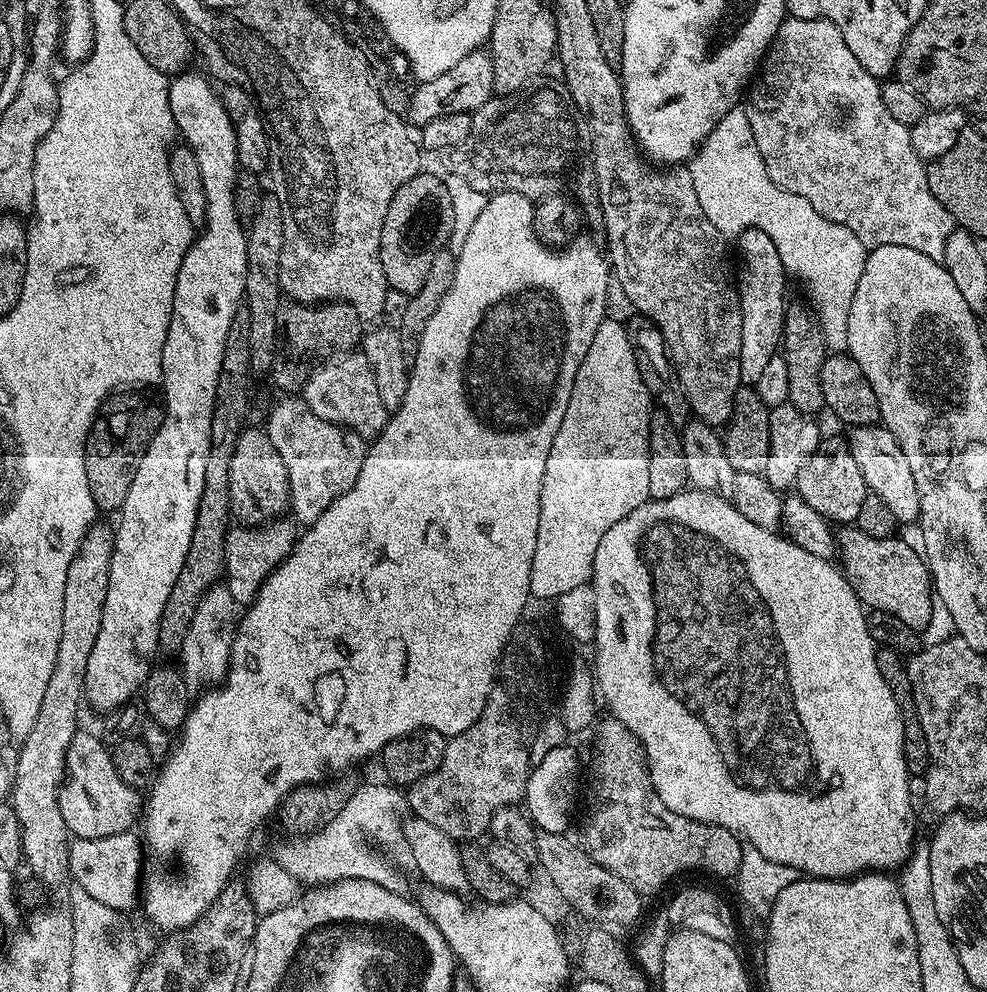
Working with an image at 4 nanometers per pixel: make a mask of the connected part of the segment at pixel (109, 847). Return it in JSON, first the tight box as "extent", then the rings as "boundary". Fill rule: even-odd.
{"extent":[66,830,142,910],"boundary":[[[129,830],[117,836],[94,838],[93,840],[73,839],[66,848],[66,872],[76,879],[83,895],[90,900],[106,902],[119,910],[126,909],[136,896],[136,883],[142,880],[142,844],[137,833]]]}

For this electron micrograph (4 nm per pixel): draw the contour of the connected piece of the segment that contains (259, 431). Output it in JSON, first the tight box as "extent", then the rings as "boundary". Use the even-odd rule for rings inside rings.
{"extent":[230,427,290,526],"boundary":[[[245,427],[236,443],[236,453],[230,458],[230,506],[231,515],[241,525],[259,526],[283,517],[289,511],[290,490],[288,471],[282,458],[274,450],[267,431],[263,427]]]}

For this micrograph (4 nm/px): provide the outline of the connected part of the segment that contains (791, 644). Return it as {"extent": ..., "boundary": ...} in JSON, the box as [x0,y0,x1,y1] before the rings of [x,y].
{"extent":[590,490,917,880],"boundary":[[[685,490],[665,500],[650,498],[642,506],[638,506],[638,510],[626,514],[626,518],[622,518],[622,522],[614,522],[614,526],[610,526],[610,530],[606,530],[606,534],[602,534],[602,542],[598,542],[598,554],[594,554],[594,566],[592,567],[590,581],[592,589],[596,592],[594,684],[602,697],[603,703],[604,700],[608,703],[607,711],[611,715],[617,716],[639,738],[640,745],[644,748],[644,755],[648,758],[648,773],[658,798],[662,798],[662,802],[666,802],[666,806],[670,806],[670,810],[674,814],[682,814],[691,820],[722,826],[733,832],[735,836],[740,837],[744,844],[752,844],[754,850],[766,854],[766,858],[770,858],[770,862],[782,862],[782,866],[794,866],[805,877],[822,880],[842,880],[873,870],[887,873],[892,870],[888,868],[899,870],[903,868],[904,863],[911,856],[914,841],[917,839],[917,837],[915,838],[916,812],[912,809],[912,788],[908,785],[908,760],[904,757],[904,731],[906,731],[904,716],[900,712],[894,694],[890,694],[890,686],[886,686],[886,678],[882,678],[882,673],[878,670],[878,662],[876,661],[878,645],[868,633],[866,609],[856,596],[856,589],[850,586],[848,577],[837,565],[836,568],[834,565],[835,563],[832,560],[814,558],[814,554],[802,550],[802,546],[798,546],[793,540],[785,538],[779,531],[754,526],[754,522],[749,522],[742,514],[738,514],[738,510],[732,505],[731,499],[715,496],[712,492]]]}

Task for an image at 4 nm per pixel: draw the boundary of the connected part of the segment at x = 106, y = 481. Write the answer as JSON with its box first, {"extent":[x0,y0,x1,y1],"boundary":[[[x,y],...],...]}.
{"extent":[84,390,162,513],"boundary":[[[124,390],[108,397],[96,413],[88,440],[84,443],[84,465],[88,484],[92,487],[92,497],[97,509],[115,513],[126,502],[130,482],[142,462],[152,441],[153,434],[160,428],[162,408],[140,390]]]}

